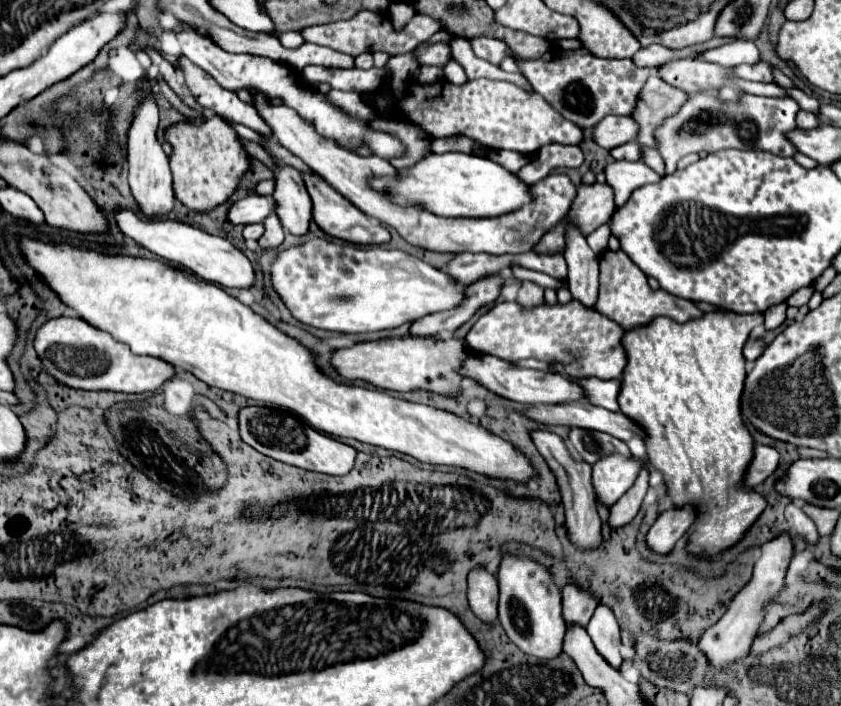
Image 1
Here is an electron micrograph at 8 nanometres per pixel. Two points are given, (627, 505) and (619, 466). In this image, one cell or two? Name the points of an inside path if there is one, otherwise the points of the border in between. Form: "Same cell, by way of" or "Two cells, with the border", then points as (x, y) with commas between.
Two cells, with the border (610, 508), (633, 486), (633, 483), (637, 480), (638, 474), (643, 469), (647, 468)

